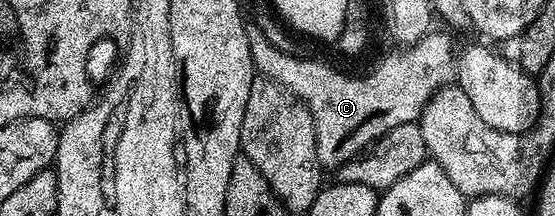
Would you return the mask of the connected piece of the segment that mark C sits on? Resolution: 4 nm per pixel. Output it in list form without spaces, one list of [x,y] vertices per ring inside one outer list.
[[[255,25],[247,26],[247,45],[251,45],[253,66],[264,78],[274,79],[280,87],[285,87],[297,98],[304,101],[315,121],[315,141],[317,156],[322,168],[336,169],[351,161],[356,155],[362,154],[373,146],[395,125],[407,125],[420,120],[421,111],[432,95],[443,86],[452,84],[455,79],[455,47],[445,35],[430,33],[424,35],[418,43],[410,43],[398,55],[389,55],[370,75],[362,79],[352,79],[317,59],[300,59],[297,55],[288,55],[281,47],[276,47]]]

